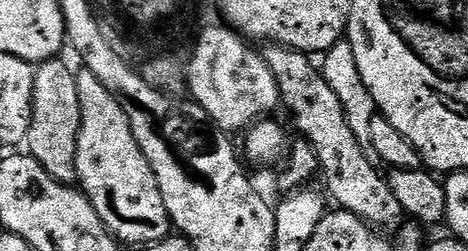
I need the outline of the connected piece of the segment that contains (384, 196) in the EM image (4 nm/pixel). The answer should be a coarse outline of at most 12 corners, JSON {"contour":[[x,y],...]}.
{"contour":[[266,43],[324,191],[370,226],[402,219],[308,52]]}

